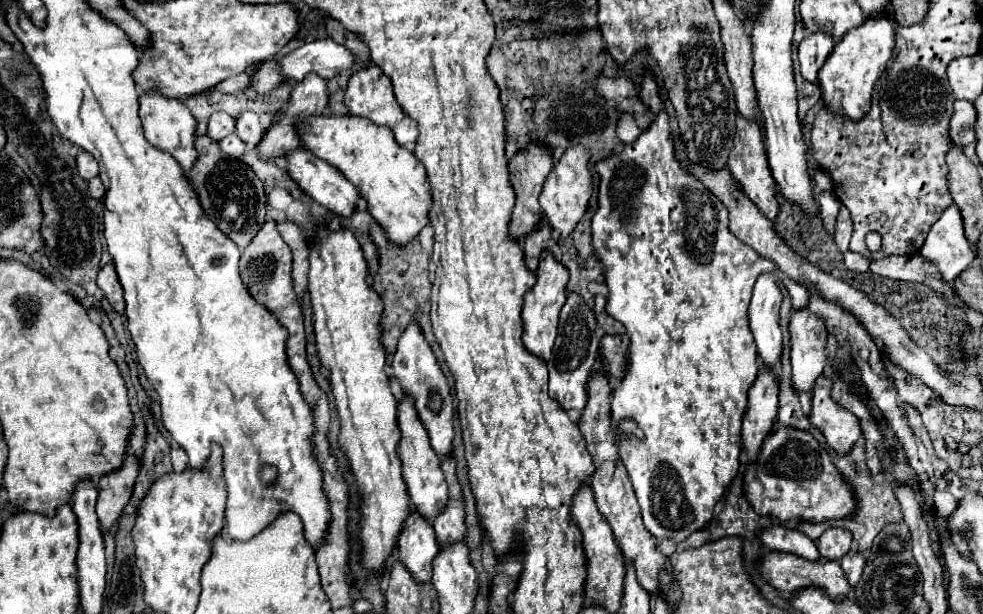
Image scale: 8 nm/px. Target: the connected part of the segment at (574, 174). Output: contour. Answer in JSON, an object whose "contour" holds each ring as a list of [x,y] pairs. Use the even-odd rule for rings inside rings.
{"contour":[[[584,147],[568,149],[560,157],[558,165],[554,165],[554,169],[548,175],[548,179],[544,183],[544,189],[540,193],[540,205],[544,209],[544,219],[546,219],[548,227],[552,227],[562,239],[566,239],[574,231],[574,227],[582,219],[582,215],[586,211],[586,205],[588,205],[588,199],[592,195],[592,175],[586,169],[588,159],[590,159],[588,155],[590,153]]]}

